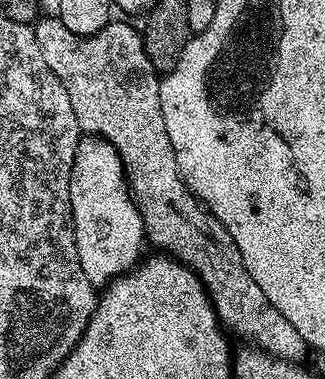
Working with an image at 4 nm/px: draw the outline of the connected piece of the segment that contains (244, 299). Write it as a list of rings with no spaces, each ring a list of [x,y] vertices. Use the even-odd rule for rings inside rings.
[[[56,16],[38,17],[33,31],[39,40],[39,52],[43,52],[43,60],[47,60],[47,68],[51,68],[63,88],[67,88],[67,97],[71,100],[71,108],[75,108],[75,120],[79,120],[81,131],[105,139],[119,152],[125,166],[129,192],[137,203],[139,216],[143,216],[148,241],[154,242],[158,251],[168,251],[178,262],[184,262],[201,277],[217,309],[218,318],[230,331],[233,329],[242,334],[251,341],[248,343],[256,344],[276,358],[300,363],[301,357],[307,353],[303,336],[291,328],[291,320],[287,320],[287,316],[283,316],[283,312],[279,312],[279,308],[267,300],[267,292],[255,284],[251,272],[247,272],[247,264],[243,264],[243,256],[239,256],[239,248],[231,232],[227,232],[219,219],[197,201],[197,197],[181,178],[177,157],[171,148],[171,136],[167,136],[167,128],[163,124],[159,74],[154,70],[151,60],[147,60],[142,31],[125,22],[110,20],[102,30],[91,36],[75,36],[75,32],[67,32],[65,25]]]

